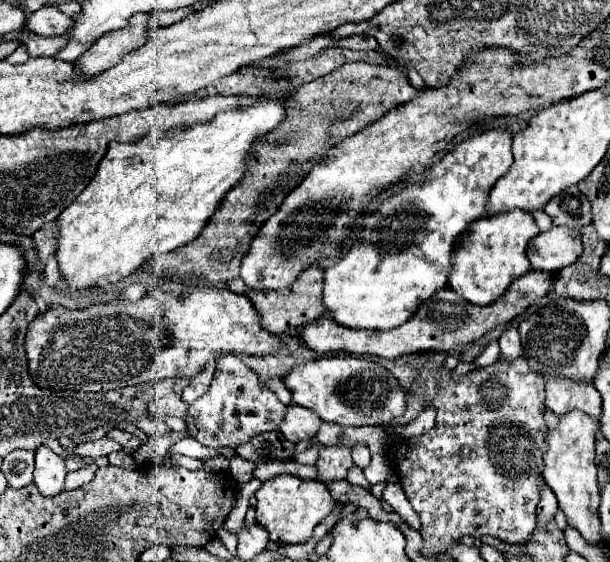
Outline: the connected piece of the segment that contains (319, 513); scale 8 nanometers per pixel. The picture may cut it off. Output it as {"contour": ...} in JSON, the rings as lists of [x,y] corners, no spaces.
{"contour":[[[279,474],[263,482],[255,498],[257,524],[261,524],[269,532],[269,538],[277,544],[305,544],[311,538],[315,526],[335,508],[335,500],[331,498],[325,484],[319,480],[301,480],[291,474]]]}

